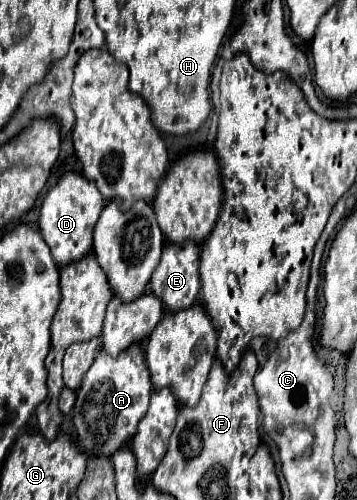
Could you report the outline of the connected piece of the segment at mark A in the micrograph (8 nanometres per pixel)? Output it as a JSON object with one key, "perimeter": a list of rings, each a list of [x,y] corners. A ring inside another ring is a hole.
{"perimeter":[[[141,345],[127,347],[127,351],[119,353],[119,357],[111,357],[101,349],[83,377],[73,407],[73,423],[83,449],[89,455],[111,457],[119,447],[131,441],[137,431],[137,423],[147,413],[151,393],[153,385]]]}

